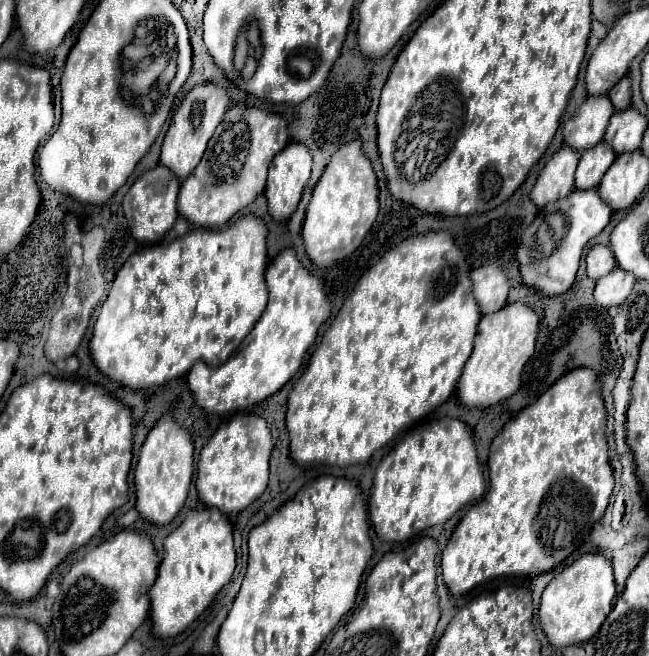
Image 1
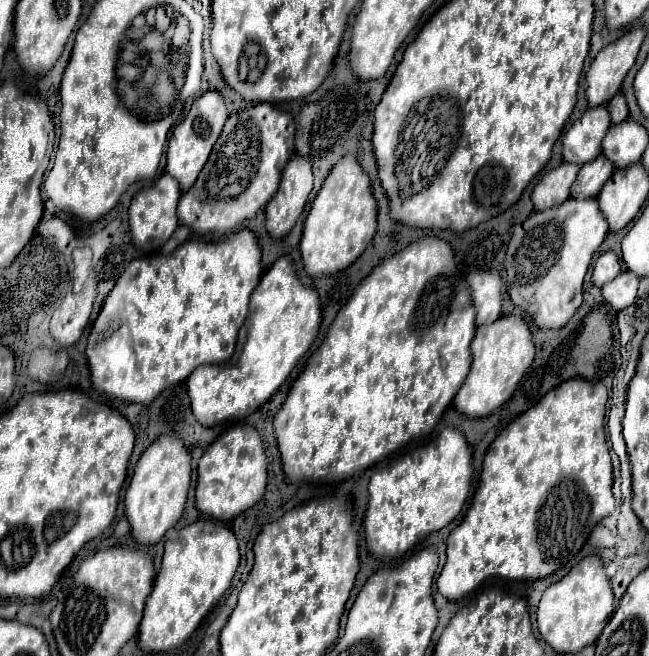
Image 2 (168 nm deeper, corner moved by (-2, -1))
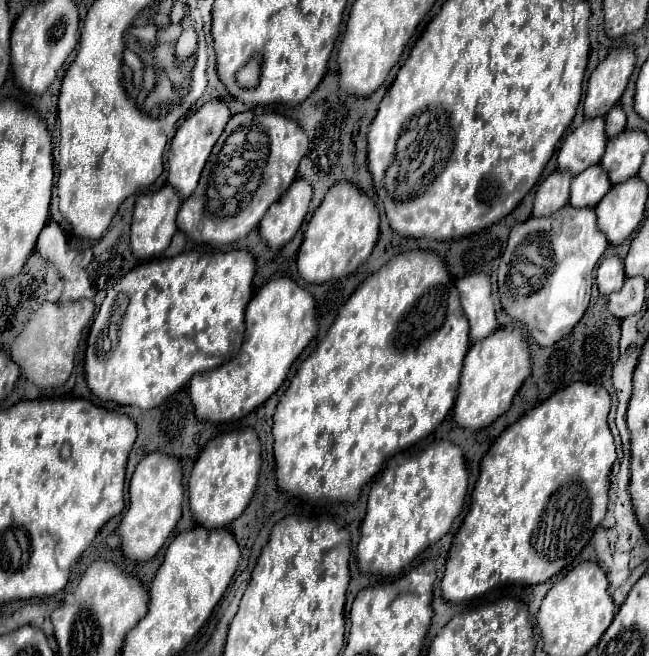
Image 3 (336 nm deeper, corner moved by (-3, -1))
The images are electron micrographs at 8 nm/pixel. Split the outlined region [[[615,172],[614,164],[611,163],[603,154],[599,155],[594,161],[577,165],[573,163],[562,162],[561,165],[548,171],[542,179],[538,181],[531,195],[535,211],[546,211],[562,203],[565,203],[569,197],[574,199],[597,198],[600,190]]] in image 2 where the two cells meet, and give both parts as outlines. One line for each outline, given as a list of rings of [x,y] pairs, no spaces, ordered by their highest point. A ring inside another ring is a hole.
[[[603,154],[594,161],[580,166],[578,176],[571,186],[571,197],[574,199],[597,198],[600,190],[615,172],[614,164]]]
[[[562,162],[544,174],[531,195],[535,211],[546,211],[565,203],[571,197],[571,186],[578,176],[578,170],[580,170],[579,165]]]

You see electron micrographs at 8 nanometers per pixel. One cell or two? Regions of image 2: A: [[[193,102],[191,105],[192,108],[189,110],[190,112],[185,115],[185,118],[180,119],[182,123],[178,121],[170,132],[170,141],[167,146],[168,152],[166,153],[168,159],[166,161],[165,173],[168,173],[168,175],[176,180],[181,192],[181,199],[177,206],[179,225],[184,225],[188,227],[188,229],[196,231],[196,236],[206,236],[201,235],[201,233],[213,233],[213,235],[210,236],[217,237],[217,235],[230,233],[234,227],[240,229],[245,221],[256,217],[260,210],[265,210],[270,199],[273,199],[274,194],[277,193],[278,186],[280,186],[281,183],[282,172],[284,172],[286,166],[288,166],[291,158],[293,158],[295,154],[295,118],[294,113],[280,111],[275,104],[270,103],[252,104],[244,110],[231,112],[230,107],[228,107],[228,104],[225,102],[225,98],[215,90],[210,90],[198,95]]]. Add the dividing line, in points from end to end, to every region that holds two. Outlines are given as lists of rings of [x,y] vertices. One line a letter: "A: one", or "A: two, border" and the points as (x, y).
A: two, border (231, 112), (225, 120), (220, 136), (212, 147), (208, 160), (196, 180), (181, 194)

